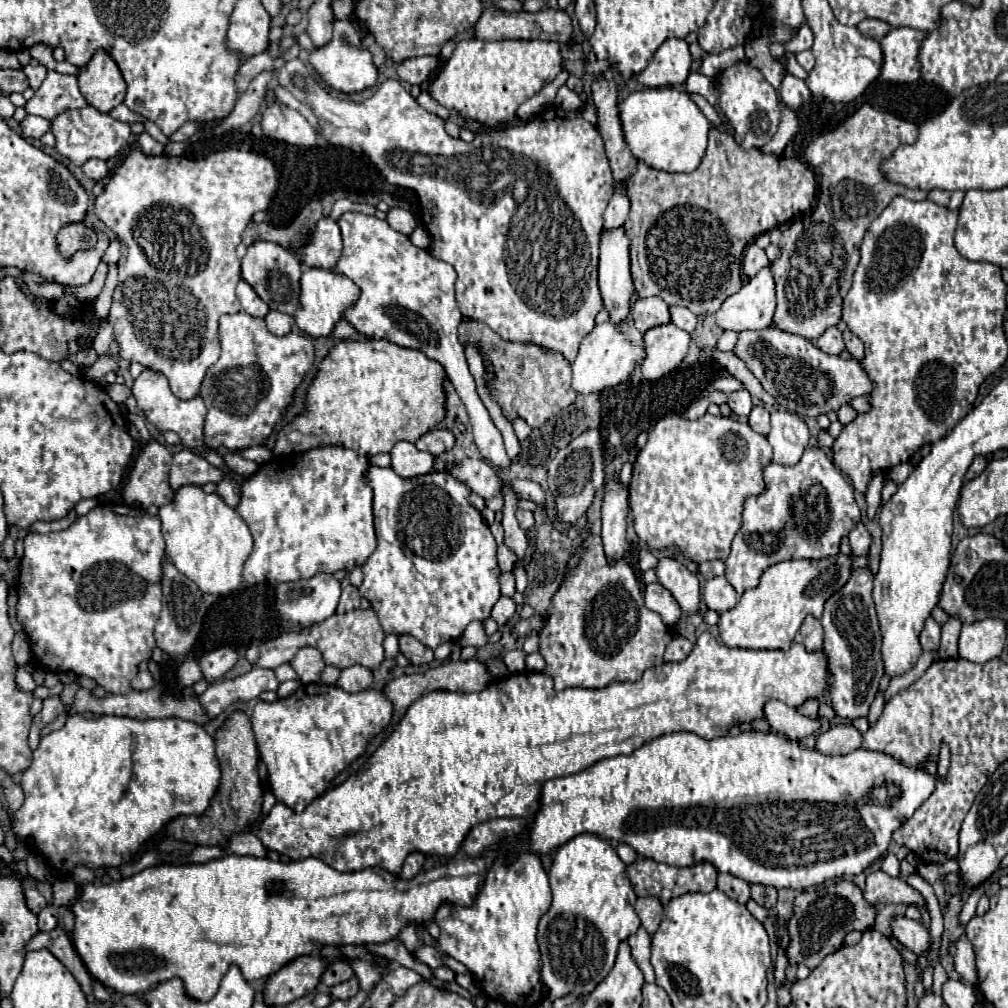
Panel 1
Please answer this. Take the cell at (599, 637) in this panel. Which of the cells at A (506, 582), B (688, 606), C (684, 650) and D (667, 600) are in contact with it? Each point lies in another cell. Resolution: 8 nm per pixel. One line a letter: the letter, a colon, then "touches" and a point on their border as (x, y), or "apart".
A: apart
B: apart
C: touches (665, 648)
D: touches (653, 611)

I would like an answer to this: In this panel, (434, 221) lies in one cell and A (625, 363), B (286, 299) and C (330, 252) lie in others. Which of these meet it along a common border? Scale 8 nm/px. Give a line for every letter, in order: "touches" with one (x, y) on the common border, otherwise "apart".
A: touches (580, 342)
B: apart
C: apart

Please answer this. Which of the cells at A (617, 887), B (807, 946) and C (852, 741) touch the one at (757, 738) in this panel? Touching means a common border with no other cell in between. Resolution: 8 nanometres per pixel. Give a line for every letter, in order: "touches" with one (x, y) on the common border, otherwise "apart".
A: touches (585, 832)
B: touches (824, 882)
C: touches (835, 755)

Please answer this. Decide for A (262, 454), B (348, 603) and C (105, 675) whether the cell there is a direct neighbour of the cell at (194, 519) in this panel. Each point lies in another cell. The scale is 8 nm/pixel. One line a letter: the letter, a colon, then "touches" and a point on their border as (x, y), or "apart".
A: apart
B: apart
C: touches (162, 534)

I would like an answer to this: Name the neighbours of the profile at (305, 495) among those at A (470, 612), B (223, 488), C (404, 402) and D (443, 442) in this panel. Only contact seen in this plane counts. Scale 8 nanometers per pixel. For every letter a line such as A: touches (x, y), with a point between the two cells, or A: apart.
A: touches (372, 515)
B: touches (239, 495)
C: touches (342, 446)
D: apart

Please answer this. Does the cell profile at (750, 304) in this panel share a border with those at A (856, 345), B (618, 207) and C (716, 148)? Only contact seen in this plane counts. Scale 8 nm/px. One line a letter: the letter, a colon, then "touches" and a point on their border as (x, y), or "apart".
A: apart
B: apart
C: touches (729, 295)

